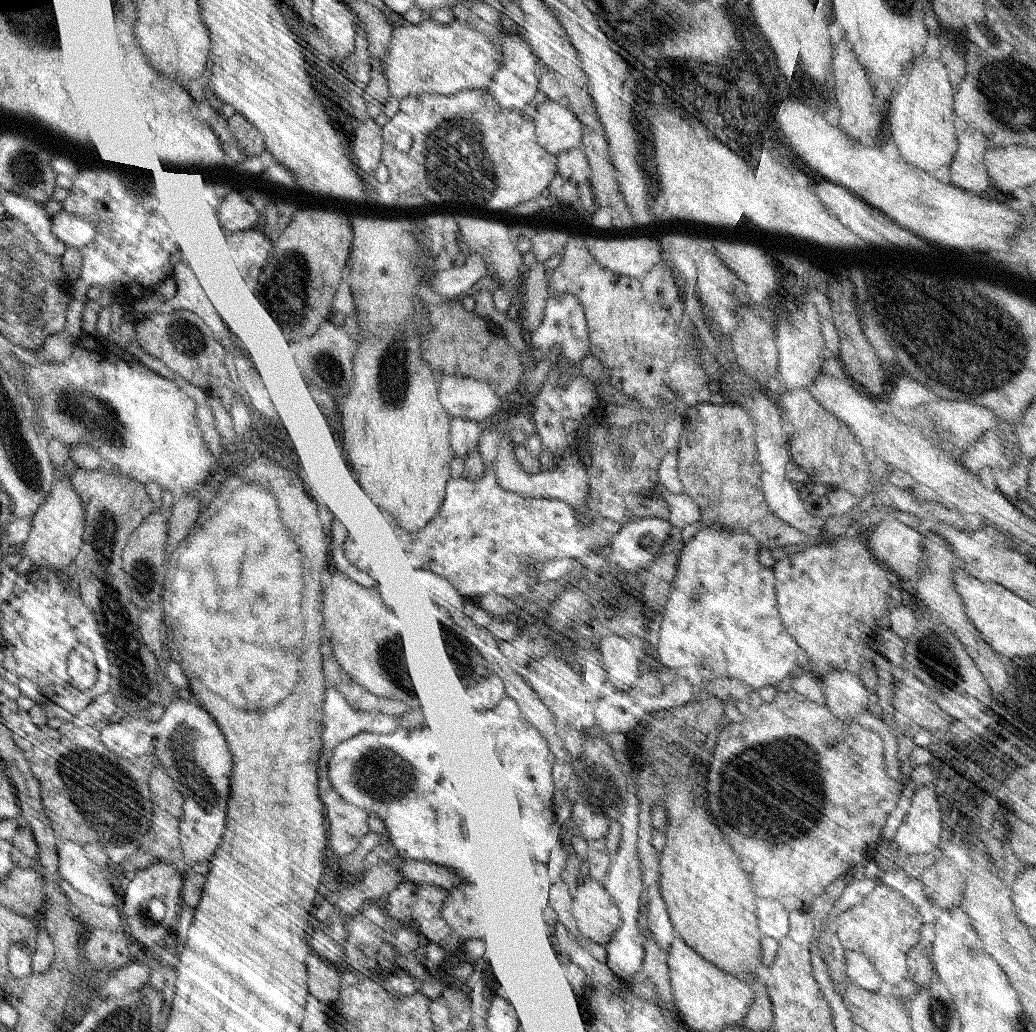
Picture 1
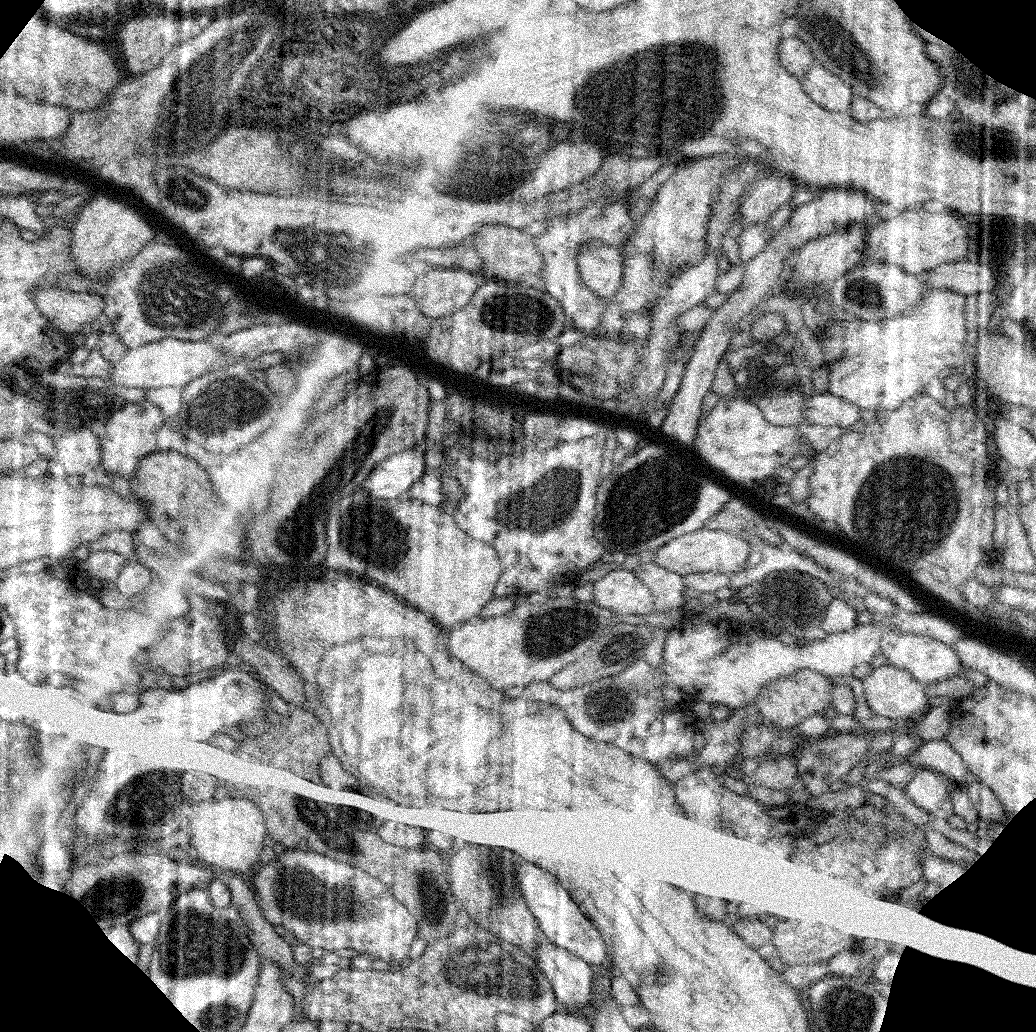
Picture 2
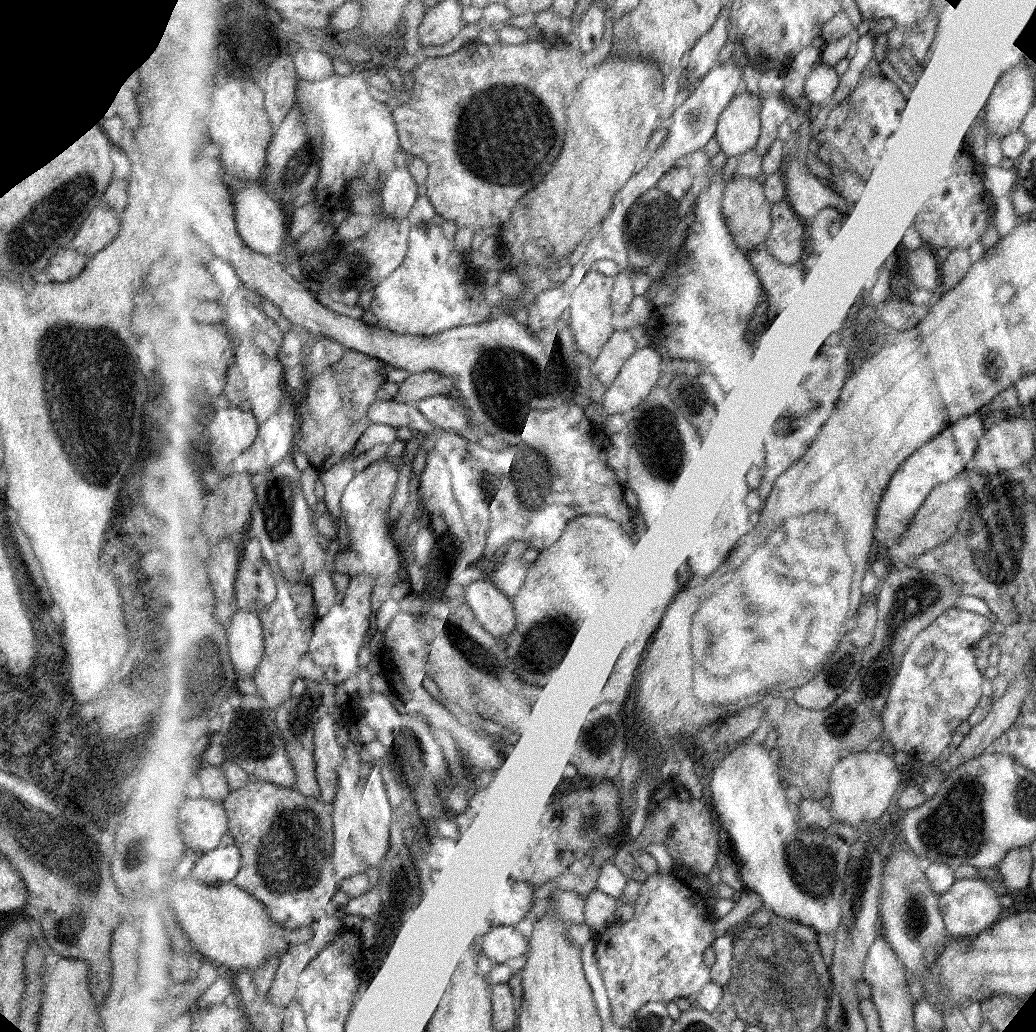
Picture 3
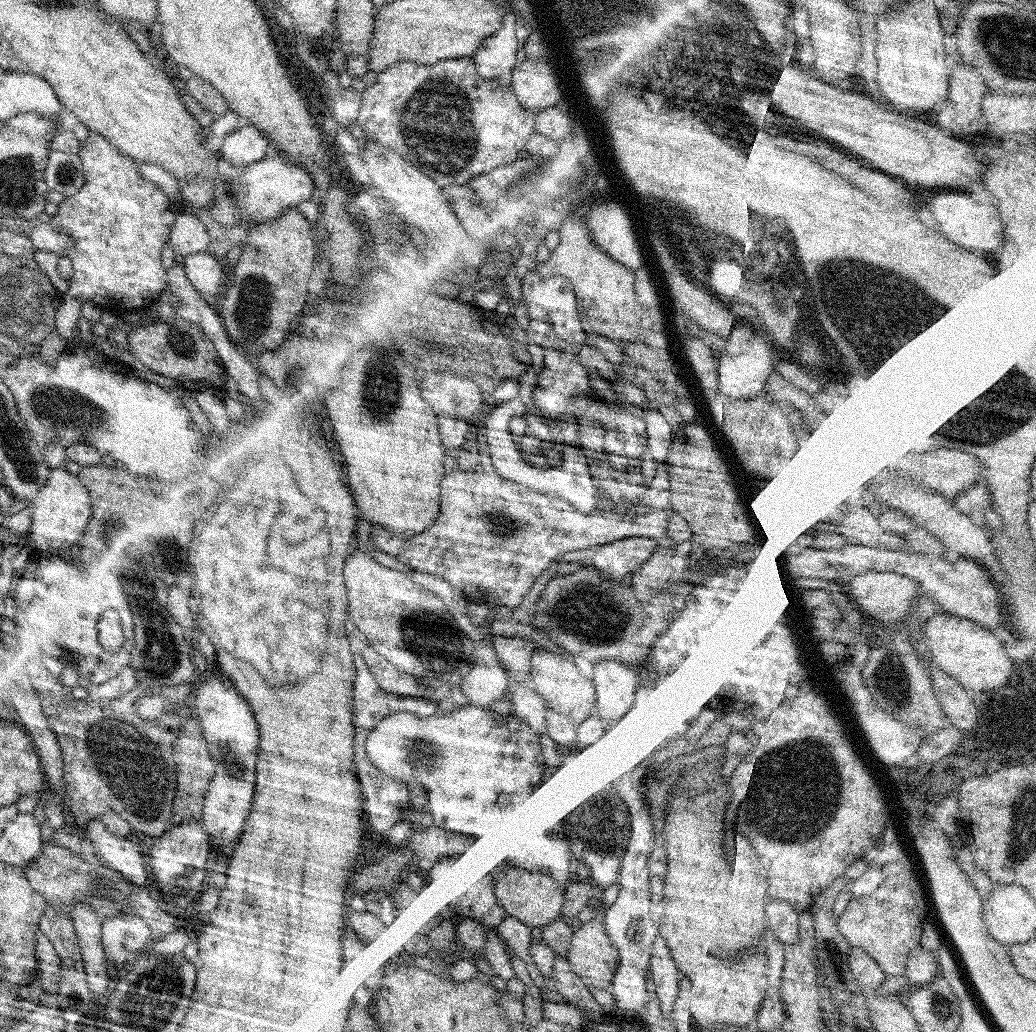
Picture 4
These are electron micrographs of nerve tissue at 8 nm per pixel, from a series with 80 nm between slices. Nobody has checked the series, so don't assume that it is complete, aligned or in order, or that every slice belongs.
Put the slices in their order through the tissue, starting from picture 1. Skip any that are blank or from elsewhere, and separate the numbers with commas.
1, 4, 3, 2

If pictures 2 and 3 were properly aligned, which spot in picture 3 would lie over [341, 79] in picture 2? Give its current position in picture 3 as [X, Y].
[35, 696]

